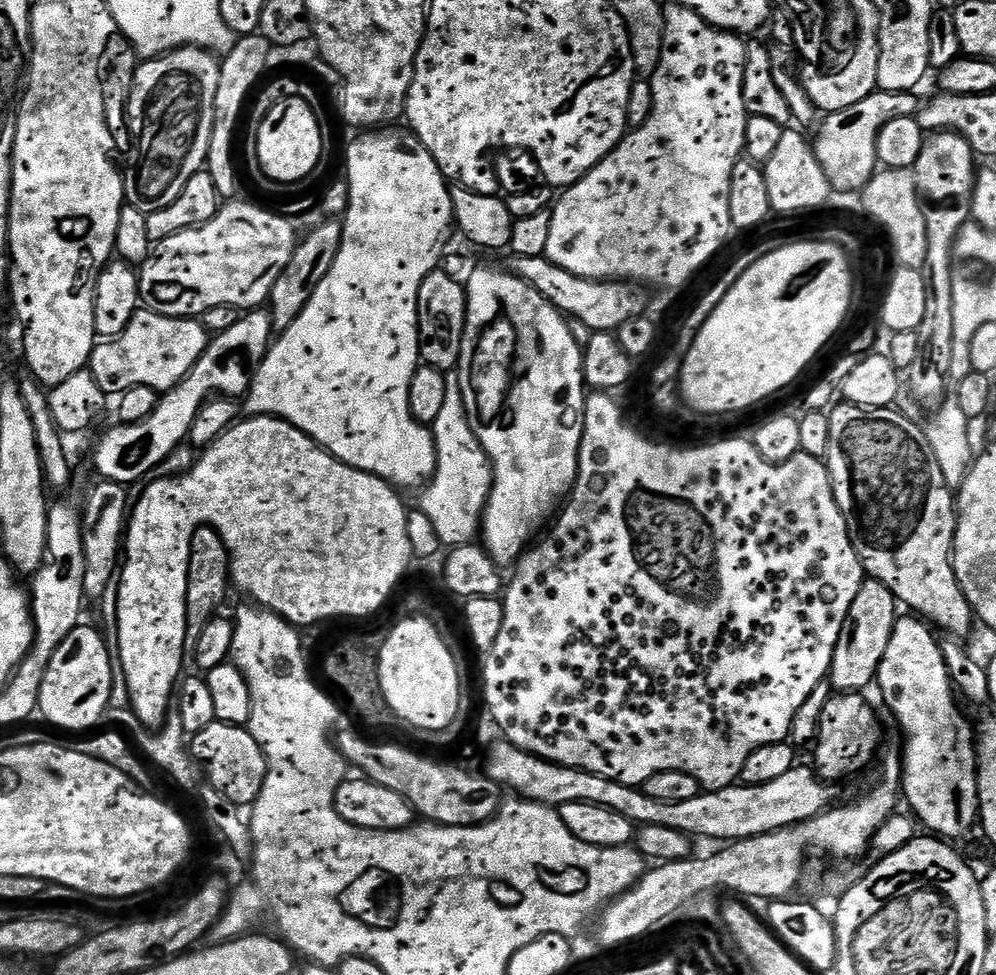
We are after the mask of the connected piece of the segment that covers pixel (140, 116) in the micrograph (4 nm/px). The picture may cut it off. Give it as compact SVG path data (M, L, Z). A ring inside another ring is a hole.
M186 47L145 59L137 67L126 105L126 124L132 127L132 140L136 143L136 176L129 175L124 182L127 207L147 214L170 206L170 202L182 194L182 186L186 186L186 182L190 182L190 178L207 165L220 65L221 61L213 53L202 48Z

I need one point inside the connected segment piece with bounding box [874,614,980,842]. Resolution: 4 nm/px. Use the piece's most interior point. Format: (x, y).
(939, 760)

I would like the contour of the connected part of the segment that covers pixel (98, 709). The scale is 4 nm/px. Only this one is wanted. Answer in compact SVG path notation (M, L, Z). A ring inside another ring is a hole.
M81 626L66 634L62 646L54 650L54 658L50 658L50 666L46 666L46 678L42 678L40 691L39 715L44 715L56 728L65 728L72 734L80 734L83 728L92 728L105 719L105 713L113 703L112 700L112 668L114 672L114 656L108 653L108 644L92 628Z

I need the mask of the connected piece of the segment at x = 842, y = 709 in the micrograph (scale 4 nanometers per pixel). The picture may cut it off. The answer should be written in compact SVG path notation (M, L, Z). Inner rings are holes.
M858 692L832 694L817 722L814 745L816 764L814 771L821 780L837 782L860 772L872 760L880 744L880 720L868 705L867 695Z

